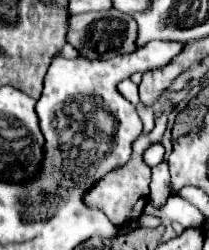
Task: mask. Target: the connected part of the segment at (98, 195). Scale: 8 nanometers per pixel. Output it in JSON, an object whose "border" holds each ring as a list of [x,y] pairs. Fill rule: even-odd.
{"border":[[[167,112],[161,114],[161,118],[155,122],[155,128],[151,134],[147,136],[139,136],[135,142],[133,142],[133,154],[129,158],[129,162],[113,168],[111,172],[107,172],[101,180],[97,180],[85,194],[83,194],[83,204],[87,208],[99,208],[113,226],[123,226],[131,220],[137,220],[143,212],[143,206],[147,204],[147,196],[149,196],[149,180],[151,180],[151,170],[143,164],[143,150],[151,144],[151,142],[157,142],[161,140],[163,132],[165,132],[165,126],[167,126]]]}

